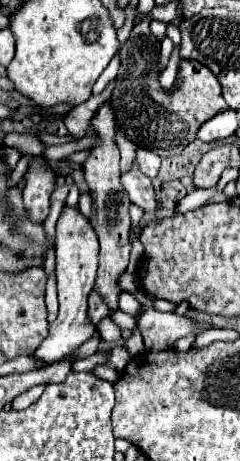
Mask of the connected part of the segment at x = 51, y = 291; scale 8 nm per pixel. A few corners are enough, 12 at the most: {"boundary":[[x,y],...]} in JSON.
{"boundary":[[55,274],[46,285],[48,321],[56,319],[58,295]]}

